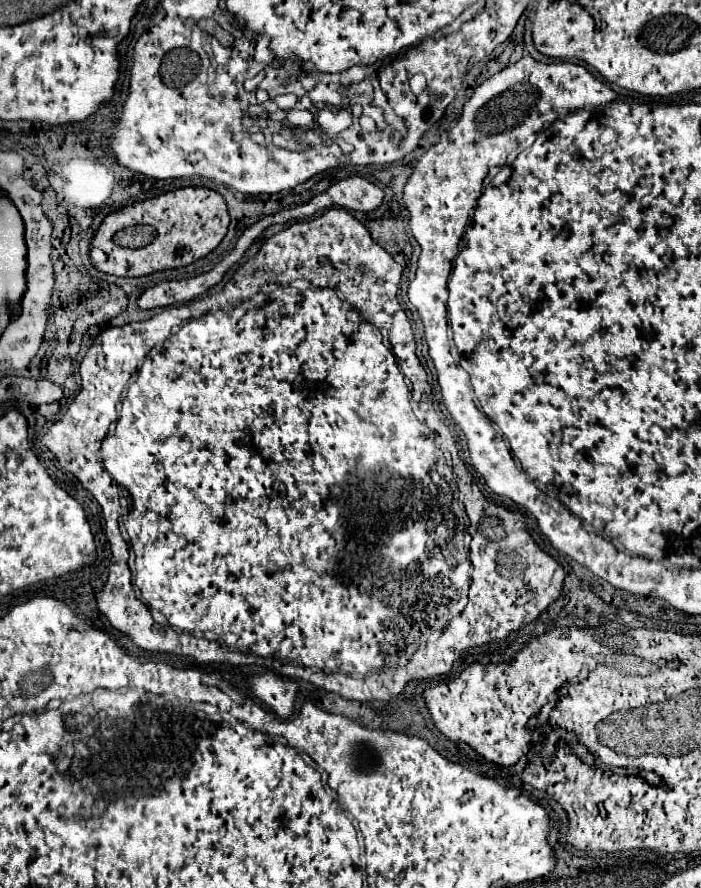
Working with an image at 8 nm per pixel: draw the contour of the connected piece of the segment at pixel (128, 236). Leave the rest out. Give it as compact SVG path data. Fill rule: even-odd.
M182 187L110 213L92 245L108 255L108 263L100 271L118 277L140 277L184 267L206 257L220 245L228 225L230 215L220 193L206 187ZM138 225L152 227L152 231L138 231Z

